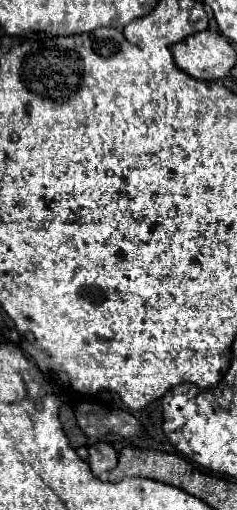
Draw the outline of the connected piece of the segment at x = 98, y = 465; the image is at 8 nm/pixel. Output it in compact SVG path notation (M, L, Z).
M98 441L98 443L94 443L90 449L88 449L88 465L90 465L90 471L96 475L96 477L100 477L100 473L104 473L104 471L110 471L114 465L116 465L116 461L118 461L118 455L116 455L116 451L114 451L114 447L108 443L108 441Z

